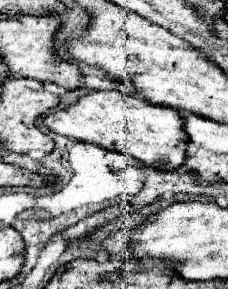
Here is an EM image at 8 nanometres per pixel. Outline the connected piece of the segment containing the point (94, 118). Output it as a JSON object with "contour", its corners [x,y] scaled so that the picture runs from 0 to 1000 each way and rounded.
{"contour":[[[513,308],[390,315],[382,329],[346,336],[320,363],[197,398],[189,426],[259,467],[408,495],[461,516],[531,522],[548,536],[575,536],[610,564],[680,585],[776,585],[820,536],[820,467],[803,453],[803,419],[776,377],[671,363],[636,343],[548,329]]]}

